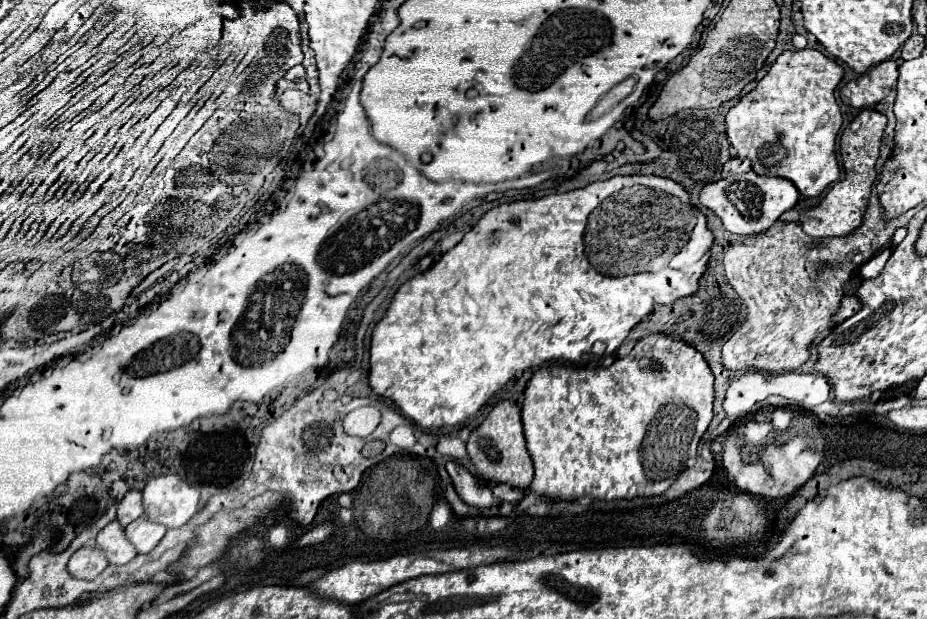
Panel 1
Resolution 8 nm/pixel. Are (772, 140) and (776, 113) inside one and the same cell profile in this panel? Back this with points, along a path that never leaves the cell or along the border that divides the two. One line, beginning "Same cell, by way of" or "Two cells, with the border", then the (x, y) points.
Same cell, by way of (769, 127)

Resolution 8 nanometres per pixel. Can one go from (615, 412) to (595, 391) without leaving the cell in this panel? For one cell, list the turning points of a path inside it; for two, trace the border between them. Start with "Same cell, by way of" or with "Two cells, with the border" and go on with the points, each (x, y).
Same cell, by way of (616, 411)

